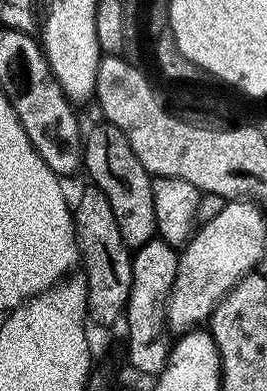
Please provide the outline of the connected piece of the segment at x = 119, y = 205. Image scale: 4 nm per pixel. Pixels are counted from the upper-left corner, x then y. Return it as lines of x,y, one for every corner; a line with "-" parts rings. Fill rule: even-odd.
108,122
88,125
83,136
83,168
91,179
92,187
107,194
111,210
115,210
115,222
119,222
119,234
131,250
136,250
158,235
155,222
155,198
153,197
154,177
143,168
127,138
118,126

